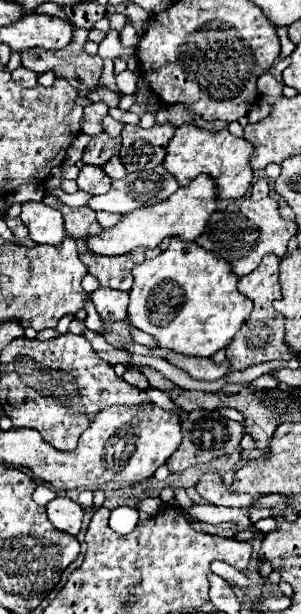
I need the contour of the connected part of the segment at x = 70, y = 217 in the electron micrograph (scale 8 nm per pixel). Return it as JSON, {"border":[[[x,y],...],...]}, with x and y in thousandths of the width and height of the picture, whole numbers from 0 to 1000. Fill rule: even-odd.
{"border":[[[153,318],[146,331],[199,340],[199,347],[213,353],[213,363],[219,363],[219,383],[233,383],[233,386],[252,386],[252,389],[266,386],[272,389],[279,383],[312,383],[312,379],[339,376],[339,370],[319,360],[319,347],[299,337],[252,337],[246,340],[246,337],[213,334],[179,318]]]}

